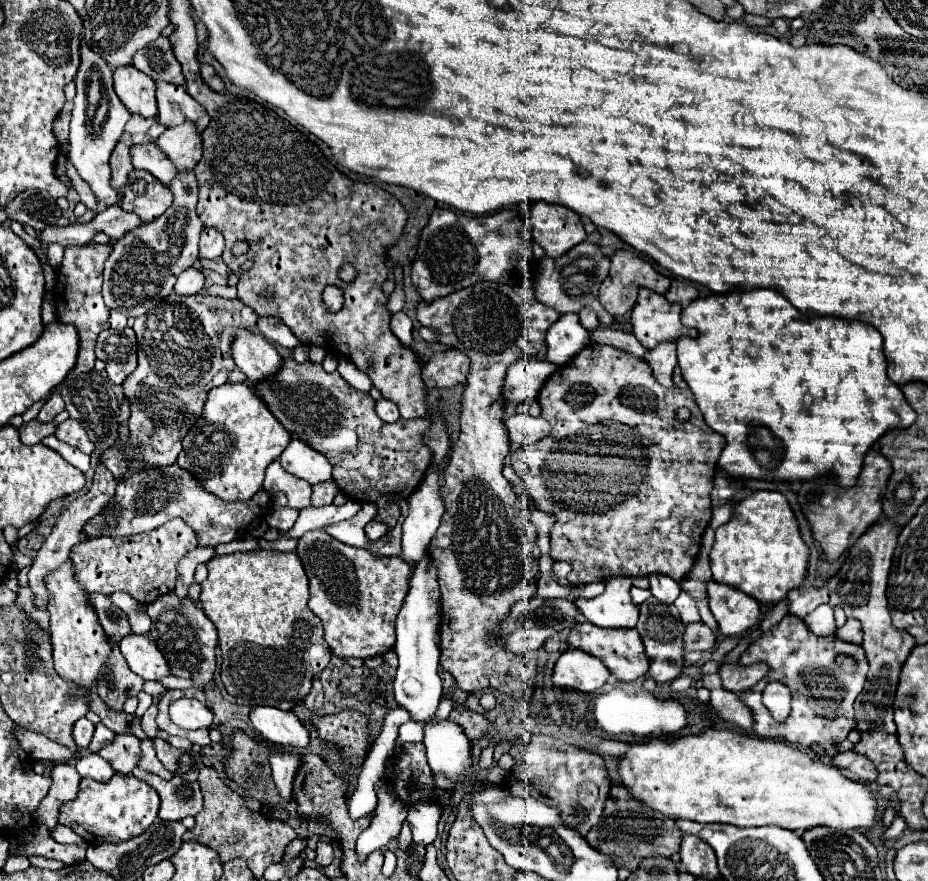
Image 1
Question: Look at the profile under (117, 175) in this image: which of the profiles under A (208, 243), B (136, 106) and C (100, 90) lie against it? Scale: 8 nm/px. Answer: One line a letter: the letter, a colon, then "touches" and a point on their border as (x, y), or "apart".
A: apart
B: apart
C: touches (110, 170)

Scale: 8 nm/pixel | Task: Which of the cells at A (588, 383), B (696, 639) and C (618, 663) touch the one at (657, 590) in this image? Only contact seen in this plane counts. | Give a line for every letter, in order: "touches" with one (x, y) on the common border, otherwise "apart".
A: touches (664, 574)
B: apart
C: apart

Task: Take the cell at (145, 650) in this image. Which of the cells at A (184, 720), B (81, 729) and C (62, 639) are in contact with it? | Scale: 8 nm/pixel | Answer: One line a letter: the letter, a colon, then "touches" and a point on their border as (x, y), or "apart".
A: apart
B: apart
C: touches (107, 641)

